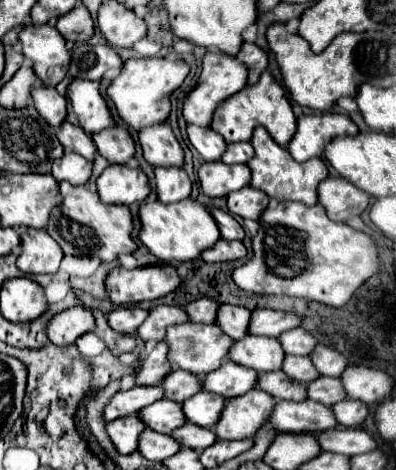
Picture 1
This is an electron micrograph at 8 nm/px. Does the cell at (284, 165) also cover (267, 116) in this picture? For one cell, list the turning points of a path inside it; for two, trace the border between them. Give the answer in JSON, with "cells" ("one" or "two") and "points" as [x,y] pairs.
{"cells":"two","points":[[251,142],[254,130],[257,127],[263,126],[269,132],[269,135],[271,135],[271,137],[279,145],[281,145],[281,147],[288,149]]}

